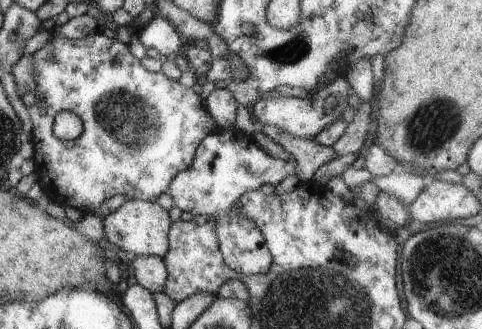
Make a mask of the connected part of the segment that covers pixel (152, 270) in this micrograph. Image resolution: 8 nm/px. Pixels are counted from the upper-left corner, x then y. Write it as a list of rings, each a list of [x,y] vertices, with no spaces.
[[[137,255],[131,262],[137,284],[152,294],[163,292],[167,281],[167,268],[163,258],[156,255]]]

